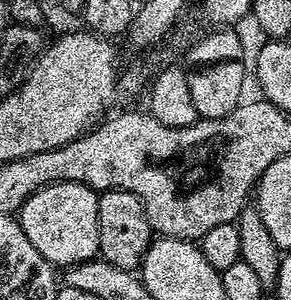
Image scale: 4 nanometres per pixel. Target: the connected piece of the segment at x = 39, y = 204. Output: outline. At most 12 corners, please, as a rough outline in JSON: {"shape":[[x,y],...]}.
{"shape":[[43,186],[23,234],[58,269],[99,252],[98,193]]}

